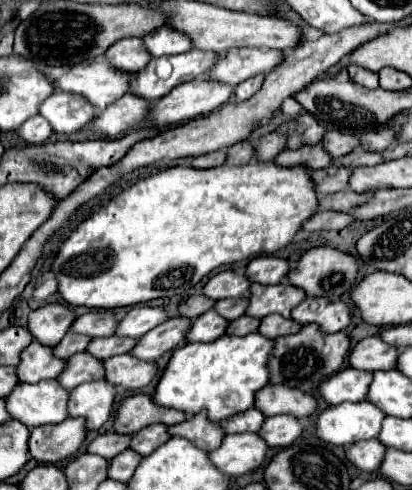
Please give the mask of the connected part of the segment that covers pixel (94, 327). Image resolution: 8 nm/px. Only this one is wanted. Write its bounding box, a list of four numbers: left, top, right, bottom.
[71,310,117,338]

